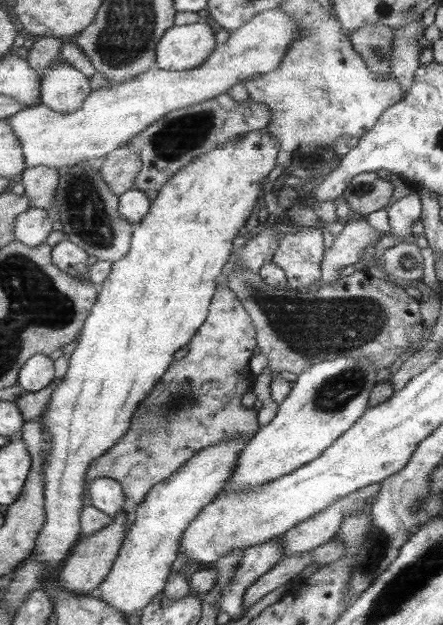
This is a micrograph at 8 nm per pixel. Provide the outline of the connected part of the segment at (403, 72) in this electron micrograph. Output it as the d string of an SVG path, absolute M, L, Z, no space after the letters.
M422 20L395 30L390 70L394 74L394 80L398 80L404 96L408 94L408 88L412 86L415 72L420 67L420 51L423 46L416 39L423 35L423 32Z

